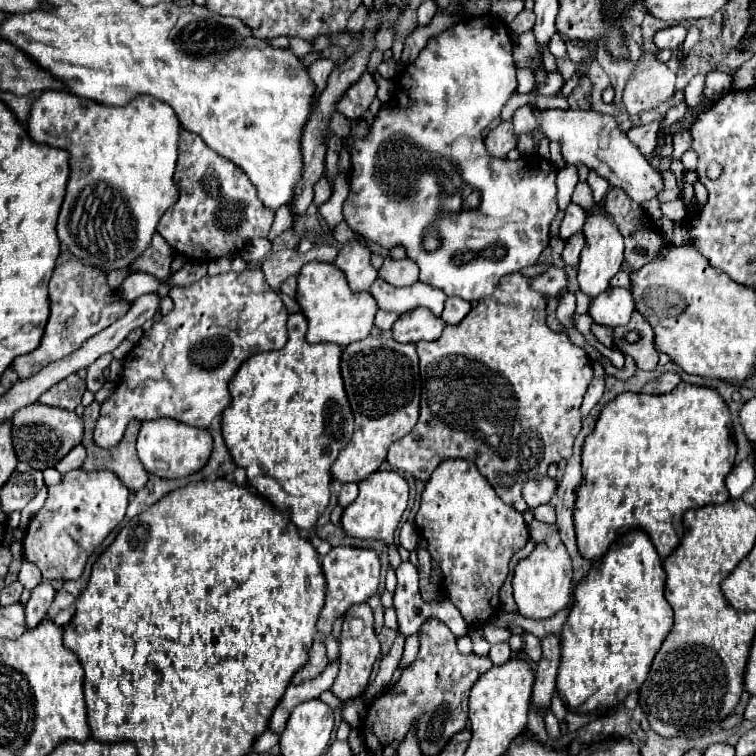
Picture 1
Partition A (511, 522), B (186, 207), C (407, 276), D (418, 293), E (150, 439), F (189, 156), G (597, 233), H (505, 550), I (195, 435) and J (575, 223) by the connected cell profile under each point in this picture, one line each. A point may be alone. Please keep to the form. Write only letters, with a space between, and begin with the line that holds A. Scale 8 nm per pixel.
A H
B F
C
D
E I
G
J

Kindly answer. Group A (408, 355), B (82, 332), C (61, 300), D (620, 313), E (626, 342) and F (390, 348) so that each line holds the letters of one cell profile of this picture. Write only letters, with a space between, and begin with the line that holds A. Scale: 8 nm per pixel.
A F
B C
D
E

